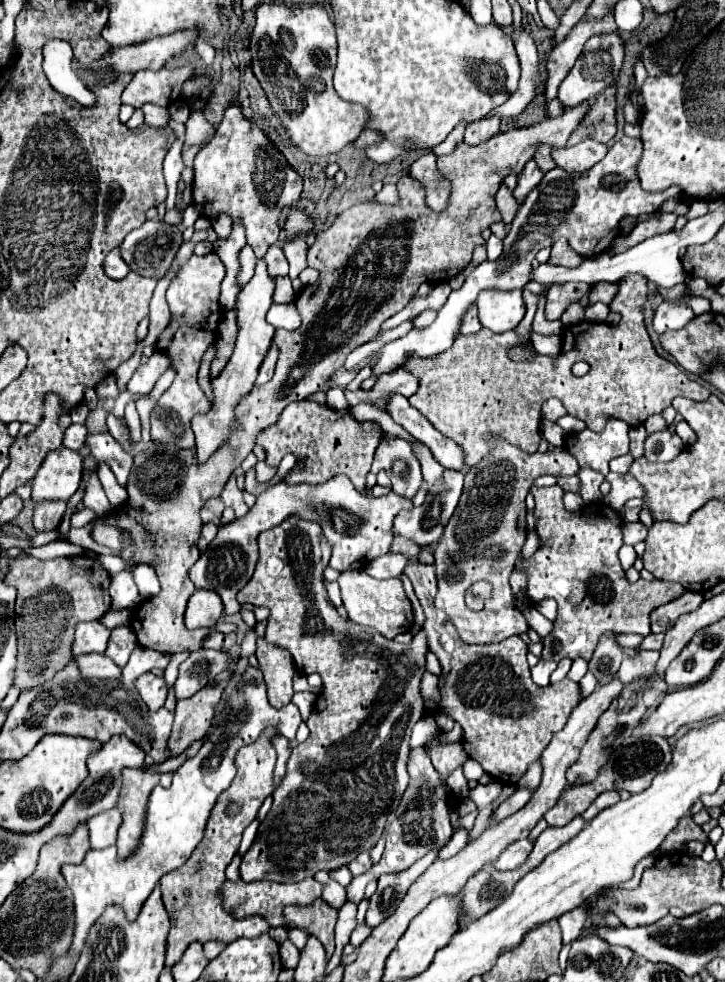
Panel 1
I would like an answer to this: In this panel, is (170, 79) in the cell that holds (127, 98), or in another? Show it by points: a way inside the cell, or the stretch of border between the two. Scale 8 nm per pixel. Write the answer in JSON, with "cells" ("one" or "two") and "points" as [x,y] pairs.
{"cells":"one","points":[[145,80]]}

